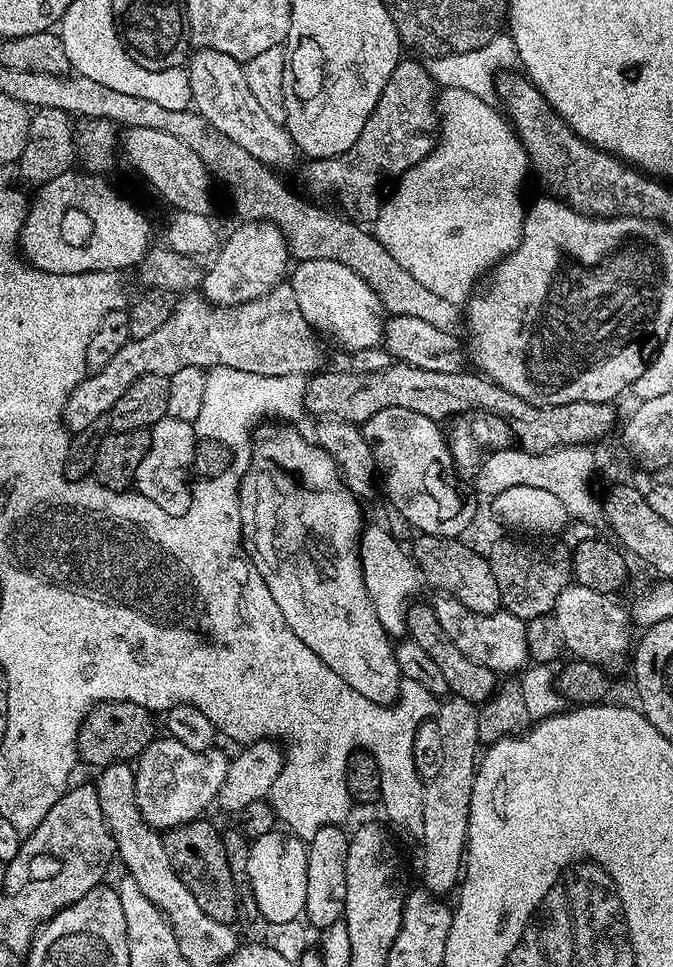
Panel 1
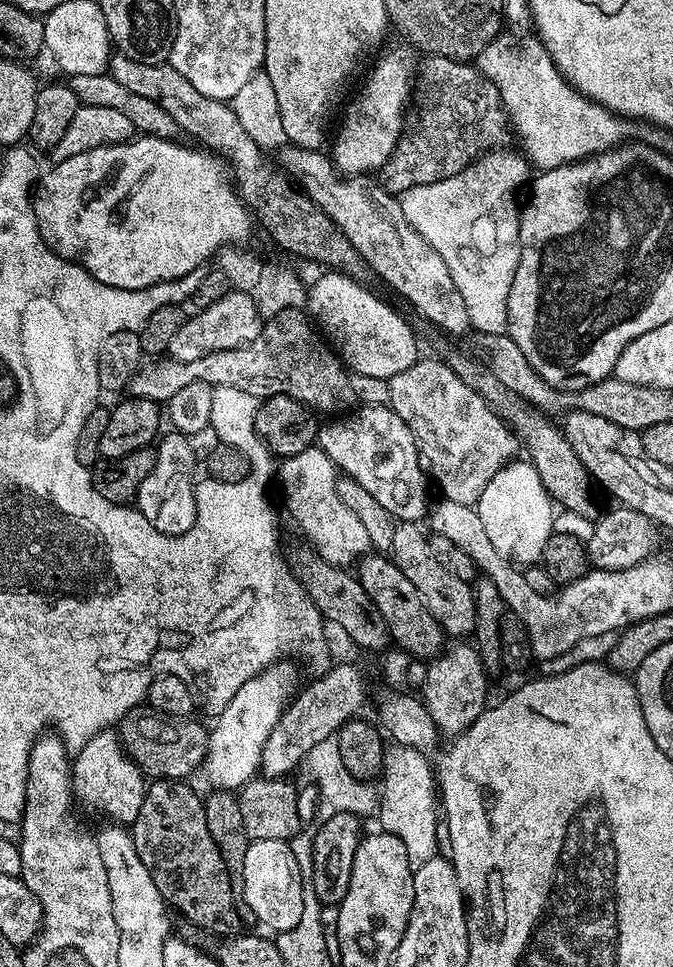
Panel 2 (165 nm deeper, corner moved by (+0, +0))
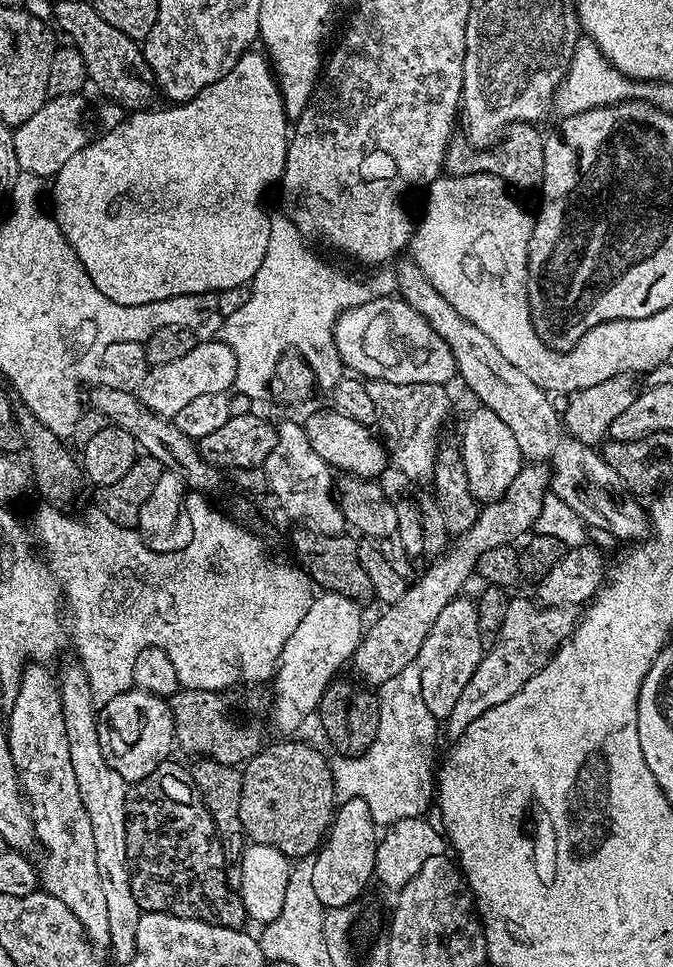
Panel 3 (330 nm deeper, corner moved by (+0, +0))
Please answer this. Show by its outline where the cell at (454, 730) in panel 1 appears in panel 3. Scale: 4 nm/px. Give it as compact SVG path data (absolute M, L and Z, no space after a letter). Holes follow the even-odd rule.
M464 599L452 600L438 614L438 618L434 618L434 626L430 626L430 634L426 634L426 642L422 642L422 650L415 662L421 670L423 701L439 722L447 721L466 682L474 678L474 670L478 670L480 659L486 651L486 640L478 626L476 605L471 599Z

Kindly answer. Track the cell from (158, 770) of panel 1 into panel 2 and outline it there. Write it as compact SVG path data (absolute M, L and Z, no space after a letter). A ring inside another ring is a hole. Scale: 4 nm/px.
M274 663L259 672L254 678L242 682L242 686L238 686L238 694L234 694L234 698L230 698L230 702L215 717L216 725L211 725L208 734L208 753L202 765L202 772L208 775L213 789L239 790L260 772L262 746L266 746L266 738L270 738L270 730L274 730L274 726L278 726L281 712L284 711L288 701L292 699L298 688L296 672L288 664L291 663Z

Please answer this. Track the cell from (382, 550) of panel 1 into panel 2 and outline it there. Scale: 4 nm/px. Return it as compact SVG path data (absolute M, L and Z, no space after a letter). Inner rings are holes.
M318 446L283 457L278 464L278 480L280 476L280 492L284 495L284 504L292 511L297 526L304 531L308 539L305 541L315 548L323 560L336 568L347 569L369 555L373 547L370 534L362 527L362 522L349 510L346 502L338 498L337 475L336 463Z

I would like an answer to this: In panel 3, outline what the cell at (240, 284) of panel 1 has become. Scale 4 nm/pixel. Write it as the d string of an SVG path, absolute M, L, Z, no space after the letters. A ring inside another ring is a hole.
M201 339L194 346L194 350L190 350L190 354L175 362L149 367L146 378L142 378L140 383L138 395L152 412L175 418L178 410L182 410L193 398L199 398L202 394L228 392L236 383L237 370L238 362L234 358L234 350L230 350L230 346L226 346L223 339Z

